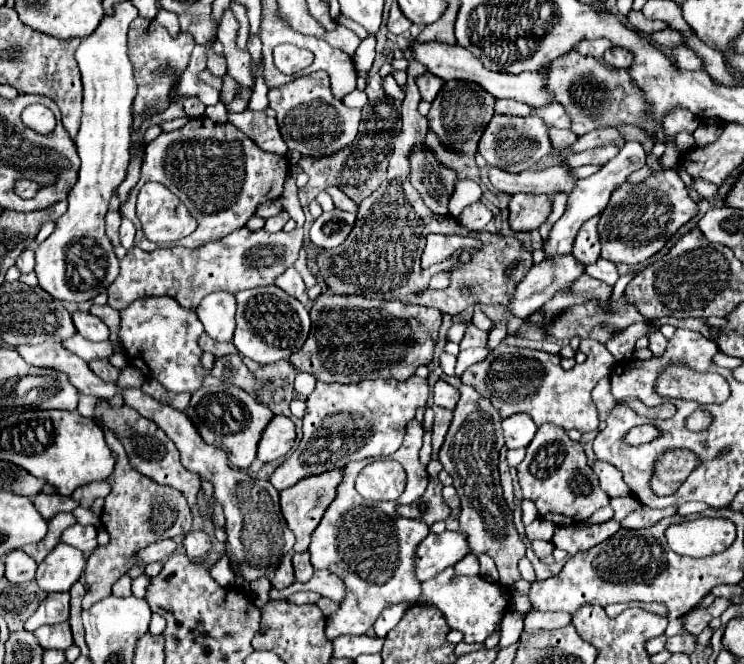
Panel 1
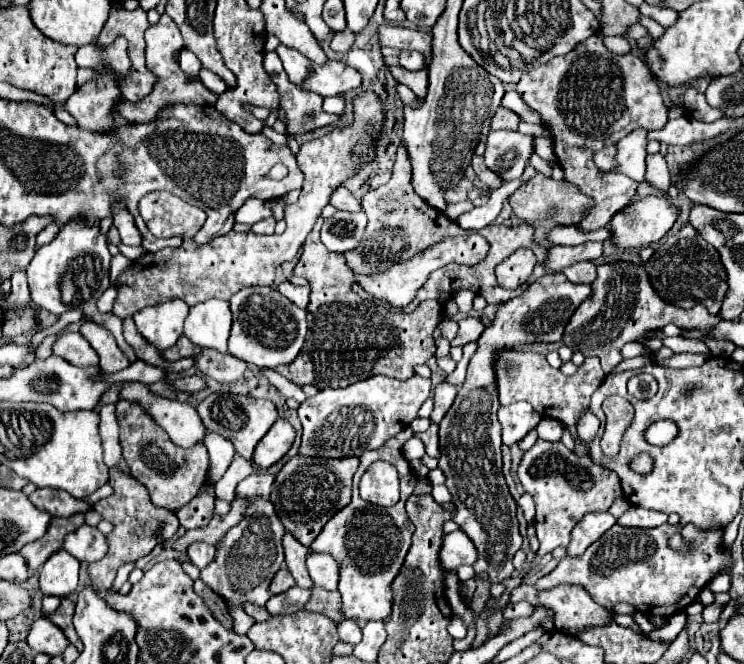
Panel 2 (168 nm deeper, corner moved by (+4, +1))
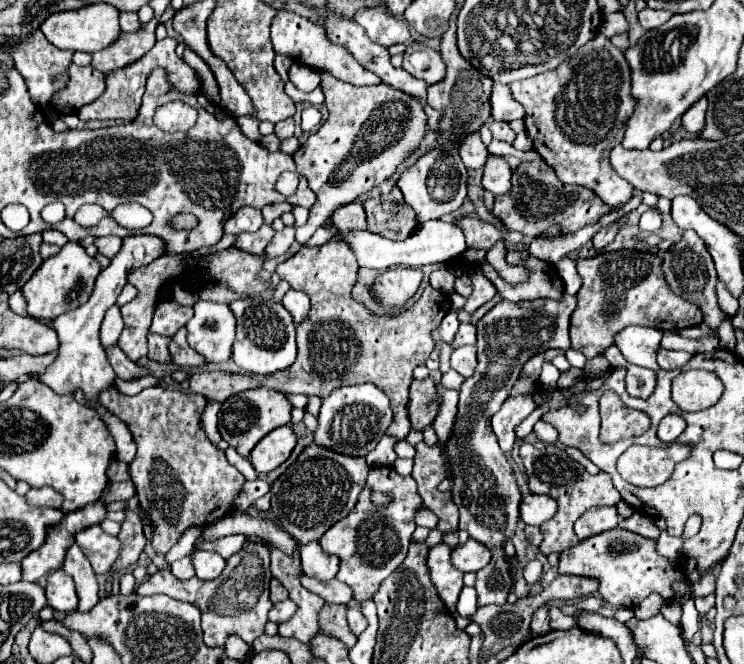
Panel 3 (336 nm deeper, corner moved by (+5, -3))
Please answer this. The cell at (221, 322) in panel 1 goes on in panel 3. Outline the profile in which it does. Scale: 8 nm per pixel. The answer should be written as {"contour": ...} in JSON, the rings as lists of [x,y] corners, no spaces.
{"contour":[[[204,302],[194,304],[194,316],[186,324],[188,344],[206,362],[226,362],[232,356],[236,336],[236,318],[228,304]]]}

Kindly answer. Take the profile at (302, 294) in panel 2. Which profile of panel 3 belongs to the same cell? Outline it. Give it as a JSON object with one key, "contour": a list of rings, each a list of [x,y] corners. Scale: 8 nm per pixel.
{"contour":[[[288,290],[284,300],[282,300],[282,306],[286,310],[290,310],[292,318],[294,318],[294,324],[300,324],[302,320],[306,320],[308,316],[308,310],[310,310],[310,300],[304,292],[298,292],[298,290]]]}

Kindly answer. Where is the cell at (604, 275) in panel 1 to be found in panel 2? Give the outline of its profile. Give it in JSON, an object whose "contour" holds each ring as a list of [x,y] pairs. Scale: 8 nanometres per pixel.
{"contour":[[[579,262],[573,264],[569,268],[563,270],[563,274],[571,280],[571,282],[583,282],[583,284],[591,284],[597,276],[597,266],[595,262]]]}

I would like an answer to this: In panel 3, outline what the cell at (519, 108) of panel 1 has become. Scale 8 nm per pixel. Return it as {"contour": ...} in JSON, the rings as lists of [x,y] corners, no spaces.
{"contour":[[[492,120],[492,122],[490,122],[490,130],[492,130],[492,136],[494,136],[496,140],[504,140],[504,142],[508,142],[508,144],[512,144],[514,138],[516,138],[514,130],[512,130],[506,122],[496,122],[496,120]]]}

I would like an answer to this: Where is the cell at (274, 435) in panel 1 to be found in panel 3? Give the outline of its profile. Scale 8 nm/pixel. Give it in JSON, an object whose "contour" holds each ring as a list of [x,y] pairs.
{"contour":[[[282,426],[270,432],[270,436],[262,438],[262,444],[254,448],[254,454],[250,454],[250,460],[254,458],[256,472],[268,474],[288,460],[294,446],[296,446],[296,434],[292,432],[290,426]]]}

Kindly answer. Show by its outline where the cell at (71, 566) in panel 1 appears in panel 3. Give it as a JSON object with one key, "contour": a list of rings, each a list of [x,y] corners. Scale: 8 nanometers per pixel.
{"contour":[[[56,570],[48,576],[46,584],[46,598],[48,606],[58,612],[74,612],[78,608],[78,596],[74,588],[74,580],[64,574],[64,570]]]}

